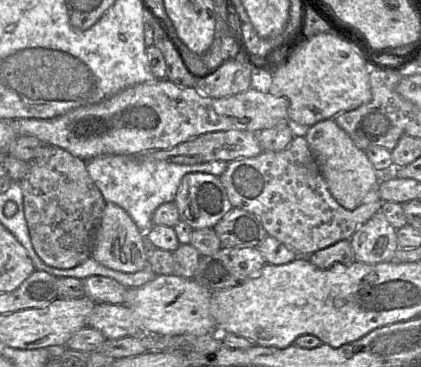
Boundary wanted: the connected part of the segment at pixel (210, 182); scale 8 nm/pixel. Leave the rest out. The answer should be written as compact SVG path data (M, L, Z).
M201 172L188 173L182 178L174 203L180 219L192 230L213 228L232 208L220 178Z

